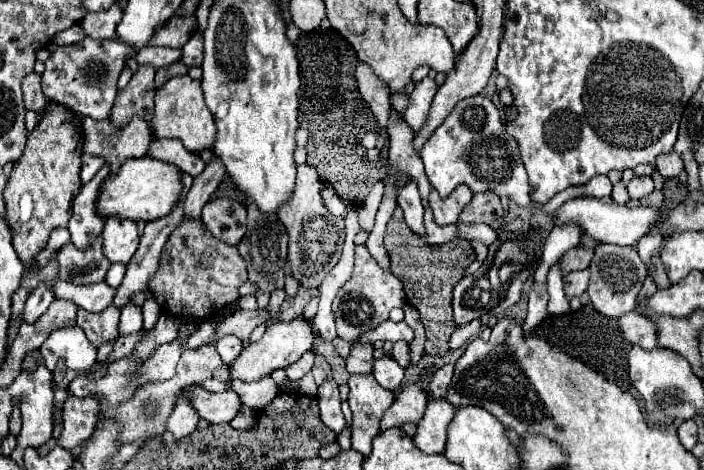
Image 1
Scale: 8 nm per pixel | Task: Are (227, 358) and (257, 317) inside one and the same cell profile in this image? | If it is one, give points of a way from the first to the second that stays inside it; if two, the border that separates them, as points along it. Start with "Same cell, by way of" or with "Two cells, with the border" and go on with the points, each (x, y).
Two cells, with the border (214, 341), (218, 341), (220, 338), (223, 338), (227, 335), (234, 335), (240, 338), (240, 340), (243, 340), (244, 344)

